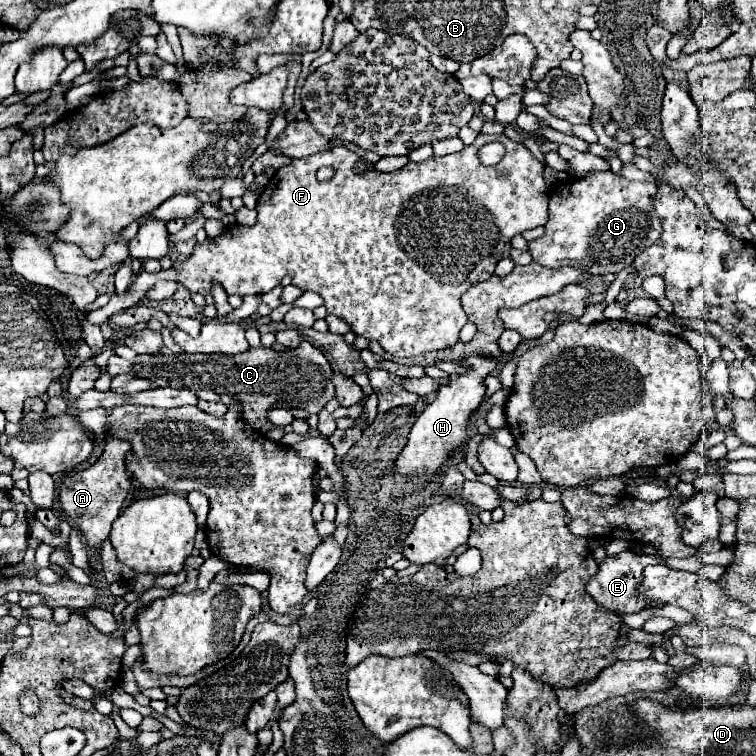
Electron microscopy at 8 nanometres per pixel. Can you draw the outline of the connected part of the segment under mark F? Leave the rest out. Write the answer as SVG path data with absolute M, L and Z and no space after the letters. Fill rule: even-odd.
M478 134L476 142L470 144L470 146L466 146L466 148L464 148L462 152L458 152L458 154L448 154L448 156L442 156L442 158L436 158L436 156L434 156L434 158L428 158L428 160L424 160L424 162L408 162L404 168L400 168L400 170L396 170L396 172L378 172L378 170L372 168L372 164L366 164L366 172L364 172L364 174L356 174L354 168L356 168L356 164L358 164L360 160L362 160L362 158L360 158L356 152L348 150L346 146L334 146L334 148L330 148L330 150L312 154L312 156L308 156L308 158L292 160L288 166L278 168L278 172L274 172L274 176L270 178L270 182L266 184L266 188L262 190L262 194L260 194L260 198L258 198L258 204L256 204L256 206L258 206L258 208L256 208L258 220L256 220L254 226L242 226L242 224L226 226L224 232L222 232L220 236L216 236L216 238L206 238L204 242L198 242L198 244L194 246L192 256L190 256L186 262L182 262L182 264L178 264L178 266L174 266L174 268L170 268L170 270L160 270L158 274L150 274L150 272L142 270L142 272L136 276L134 284L128 288L128 292L124 292L124 294L114 294L114 296L110 298L110 302L108 302L104 308L90 312L90 314L88 314L90 322L92 322L92 324L102 324L102 322L106 322L106 318L110 318L112 314L116 314L116 312L120 312L120 310L124 310L124 308L130 308L130 306L134 306L134 304L138 304L138 302L146 296L146 292L154 286L156 280L174 280L174 282L180 282L180 284L182 284L184 288L188 288L190 292L198 292L198 294L202 294L202 296L210 294L210 288L212 288L214 282L220 284L220 286L226 290L226 294L238 294L238 296L256 294L256 296L260 296L260 294L270 292L274 286L278 286L280 280L282 280L284 276L290 276L294 286L298 286L298 288L302 288L302 290L312 290L312 292L320 294L320 296L324 298L326 310L328 310L330 314L334 314L334 316L346 320L346 322L350 324L350 328L352 328L354 334L364 336L364 338L368 338L368 340L378 340L378 342L382 344L382 348L384 348L388 354L392 354L392 356L418 356L418 354L424 354L424 352L430 352L430 350L442 350L442 348L446 348L446 346L454 346L454 344L458 342L458 336L460 336L462 326L468 322L468 318L466 318L466 314L464 314L464 308L462 308L462 304L460 304L462 294L464 294L468 288L472 288L474 284L484 282L484 280L488 280L488 278L494 274L496 264L498 264L502 258L508 258L508 254L510 254L510 250L512 250L510 240L512 240L516 234L522 234L524 230L532 230L532 228L536 228L536 226L544 226L546 220L548 220L548 186L546 186L544 176L542 176L542 174L544 174L544 164L542 164L540 160L536 160L520 142L514 142L514 140L506 138L504 134L498 134L498 136L494 136L494 134L490 134L490 136L488 136L488 134ZM494 140L504 144L506 156L504 156L496 166L482 166L480 160L478 160L478 150L480 150L480 146L484 146L484 144L488 144L488 142L494 142ZM322 166L334 168L334 176L332 176L330 180L326 180L326 182L318 182L318 180L316 180L316 172L318 172Z

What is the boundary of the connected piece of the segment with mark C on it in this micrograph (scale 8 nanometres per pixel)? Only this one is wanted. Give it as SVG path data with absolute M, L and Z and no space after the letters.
M302 342L294 350L276 352L272 348L250 348L244 354L174 354L162 346L160 354L142 354L132 360L132 366L142 366L140 376L152 380L156 386L170 386L180 390L214 390L216 394L228 394L244 402L244 420L264 434L264 416L270 408L300 408L308 414L318 414L330 398L334 398L332 366L326 356Z

